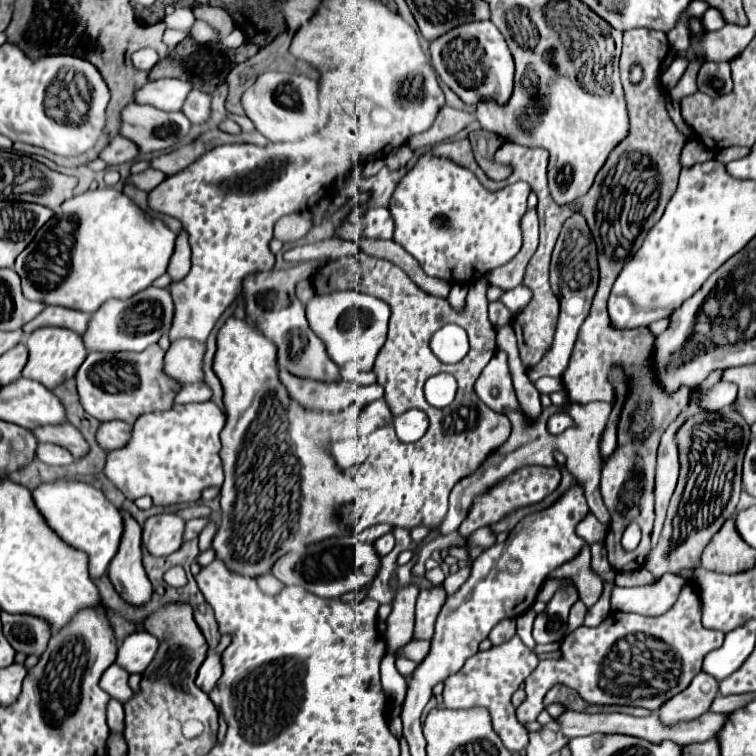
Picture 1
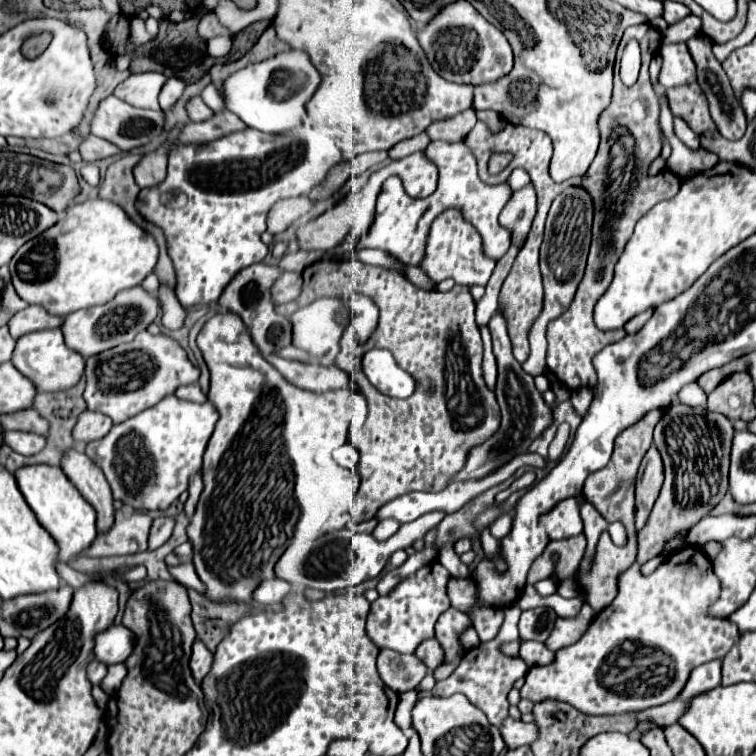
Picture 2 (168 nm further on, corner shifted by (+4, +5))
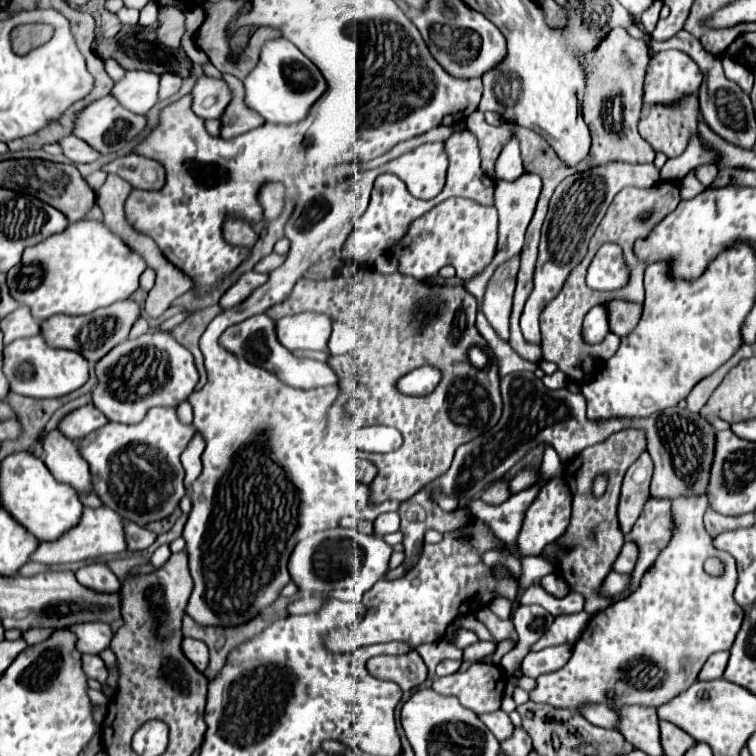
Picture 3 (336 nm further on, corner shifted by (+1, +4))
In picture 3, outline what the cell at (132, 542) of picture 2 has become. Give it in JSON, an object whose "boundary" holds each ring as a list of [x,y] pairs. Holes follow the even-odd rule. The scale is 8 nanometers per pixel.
{"boundary":[[[107,506],[101,508],[85,508],[81,514],[81,520],[69,528],[61,538],[55,542],[39,542],[35,552],[29,556],[31,562],[41,564],[67,564],[67,562],[81,562],[93,556],[103,554],[119,554],[125,550],[125,534],[123,534],[123,520],[119,514],[109,510]]]}

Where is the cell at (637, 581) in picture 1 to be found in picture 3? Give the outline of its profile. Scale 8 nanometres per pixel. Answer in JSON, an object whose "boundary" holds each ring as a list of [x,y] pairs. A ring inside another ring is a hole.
{"boundary":[[[691,494],[691,496],[679,496],[679,498],[673,498],[673,500],[671,500],[671,516],[673,516],[673,534],[671,534],[671,540],[669,540],[669,544],[659,552],[659,556],[655,558],[655,562],[651,564],[651,568],[643,574],[639,590],[635,590],[629,598],[619,600],[619,602],[607,606],[605,610],[597,612],[597,614],[589,620],[583,636],[581,636],[581,638],[577,640],[577,644],[573,646],[573,656],[571,656],[571,660],[569,660],[563,668],[555,670],[555,672],[549,672],[549,674],[541,674],[541,676],[537,678],[537,688],[529,694],[529,698],[531,698],[533,702],[545,702],[545,704],[551,704],[551,706],[557,706],[557,708],[577,708],[577,702],[605,702],[605,704],[611,704],[611,708],[617,708],[617,706],[623,706],[623,704],[641,704],[641,706],[653,706],[653,708],[657,708],[657,706],[669,702],[669,698],[673,698],[673,694],[679,694],[681,690],[685,690],[685,686],[691,686],[691,684],[697,680],[697,674],[699,674],[699,670],[703,668],[705,660],[707,660],[713,652],[729,650],[729,648],[733,646],[735,634],[737,634],[737,630],[741,628],[741,618],[743,618],[743,608],[733,600],[733,590],[735,590],[735,586],[737,586],[737,566],[735,566],[735,560],[733,560],[733,556],[731,556],[729,552],[717,550],[717,548],[713,546],[713,538],[711,538],[711,536],[707,534],[707,530],[703,528],[703,512],[705,512],[705,508],[707,508],[707,498],[705,498],[705,496],[695,496],[695,494]],[[709,556],[719,556],[719,558],[725,562],[725,574],[723,574],[723,576],[715,578],[715,576],[709,576],[709,574],[703,570],[703,562],[705,562]],[[653,666],[657,666],[659,672],[653,672]],[[609,688],[615,690],[615,700],[605,700],[605,692],[607,692]]]}

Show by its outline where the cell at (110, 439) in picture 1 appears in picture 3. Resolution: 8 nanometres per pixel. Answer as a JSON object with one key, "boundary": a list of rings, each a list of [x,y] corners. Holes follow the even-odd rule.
{"boundary":[[[85,404],[81,408],[75,408],[67,416],[63,416],[59,420],[57,428],[69,440],[79,440],[79,438],[87,436],[89,432],[93,432],[93,430],[105,426],[105,424],[107,424],[105,414],[101,414],[101,410],[97,410],[93,404]]]}

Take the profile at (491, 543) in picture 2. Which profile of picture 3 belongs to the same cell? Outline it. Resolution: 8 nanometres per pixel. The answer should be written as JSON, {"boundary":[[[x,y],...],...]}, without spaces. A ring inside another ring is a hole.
{"boundary":[[[555,572],[549,574],[549,576],[545,576],[545,578],[541,578],[539,584],[541,584],[551,596],[555,596],[555,598],[563,598],[563,596],[567,596],[567,592],[569,592],[567,582],[565,582],[559,574],[555,574]]]}

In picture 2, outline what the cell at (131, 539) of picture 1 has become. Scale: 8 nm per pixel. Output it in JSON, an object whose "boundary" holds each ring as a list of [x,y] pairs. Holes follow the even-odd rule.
{"boundary":[[[70,449],[62,461],[64,473],[78,485],[78,491],[98,509],[98,533],[104,535],[114,525],[114,497],[104,473],[86,457],[82,449]]]}

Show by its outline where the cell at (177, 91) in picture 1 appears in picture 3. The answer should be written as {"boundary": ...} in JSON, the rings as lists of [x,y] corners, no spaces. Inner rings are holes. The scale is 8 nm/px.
{"boundary":[[[125,72],[125,76],[115,82],[111,96],[115,96],[121,106],[135,114],[147,114],[157,104],[159,76],[153,72]]]}

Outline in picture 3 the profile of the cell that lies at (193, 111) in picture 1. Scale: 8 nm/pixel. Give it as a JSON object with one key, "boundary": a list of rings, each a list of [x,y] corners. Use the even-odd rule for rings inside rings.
{"boundary":[[[161,74],[161,86],[159,86],[161,100],[173,96],[179,88],[181,88],[181,78],[177,74]]]}

